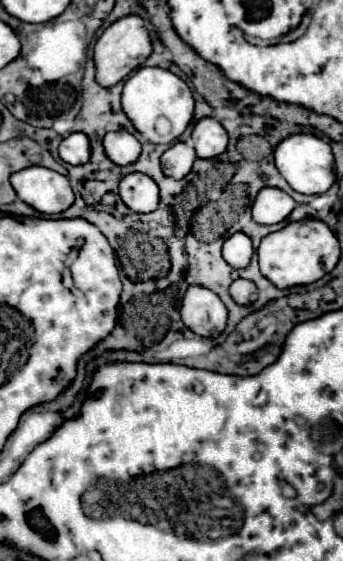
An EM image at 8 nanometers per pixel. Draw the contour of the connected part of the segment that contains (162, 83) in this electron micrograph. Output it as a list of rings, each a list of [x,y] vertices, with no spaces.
[[[137,68],[123,88],[123,110],[137,132],[153,144],[169,144],[183,134],[193,118],[193,96],[189,86],[165,68]]]

